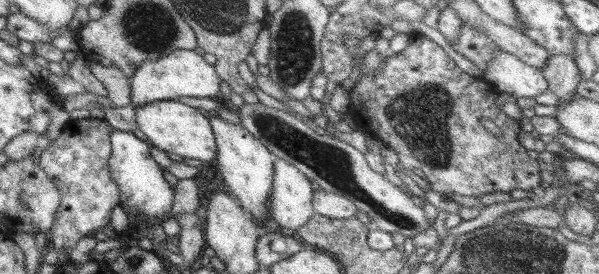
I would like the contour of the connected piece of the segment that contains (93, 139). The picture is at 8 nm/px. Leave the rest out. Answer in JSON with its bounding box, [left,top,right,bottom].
[39,117,120,253]

